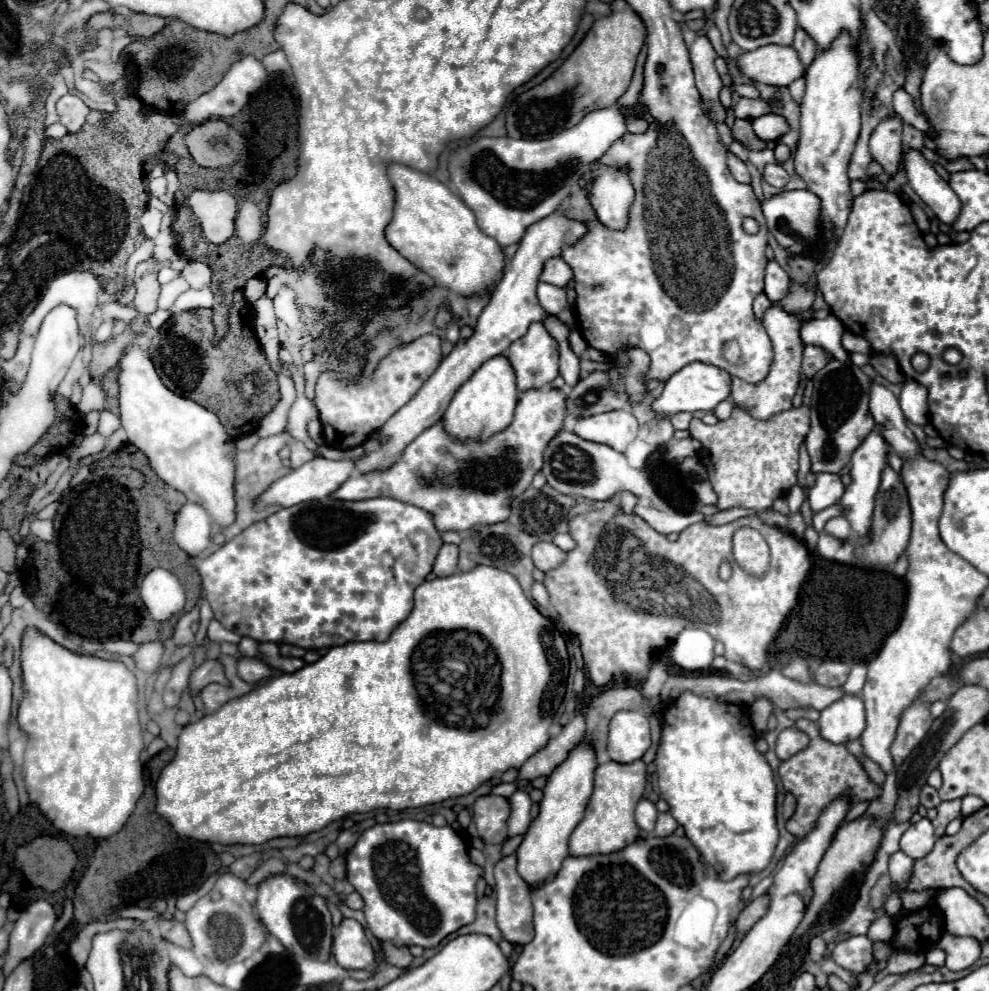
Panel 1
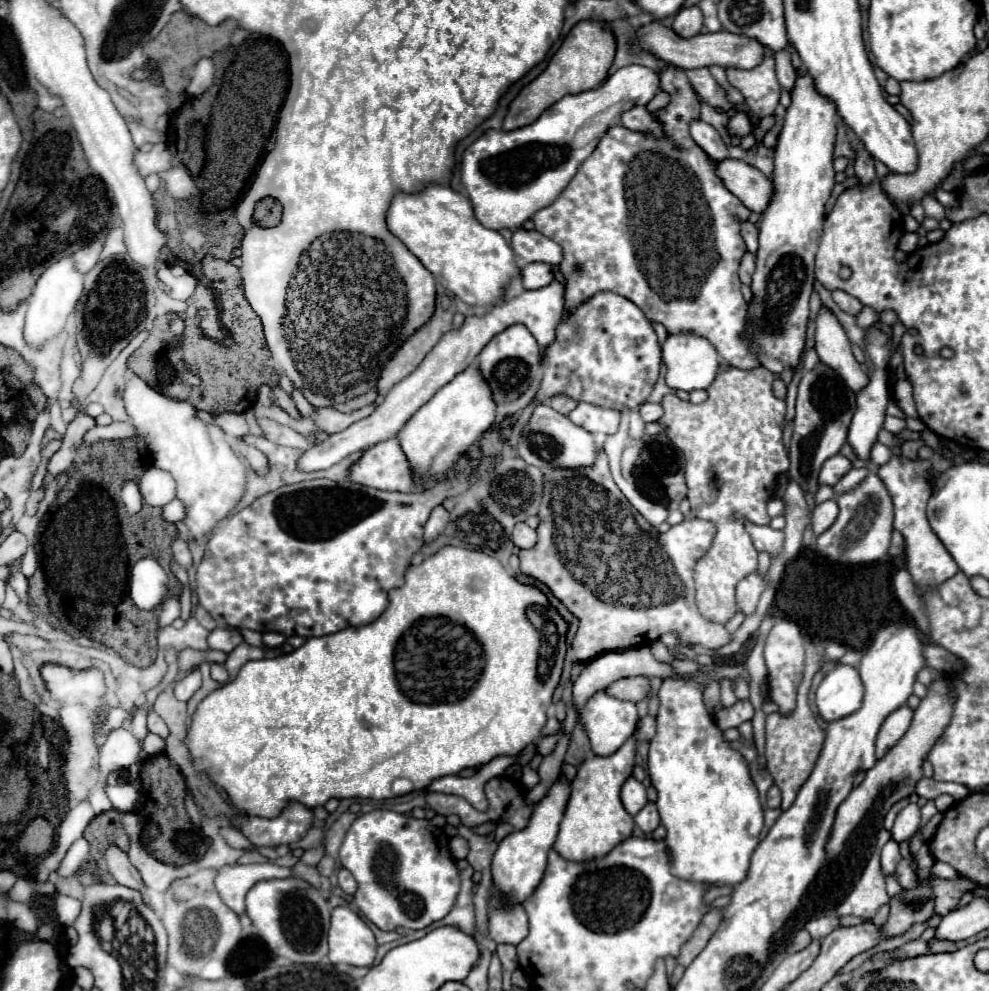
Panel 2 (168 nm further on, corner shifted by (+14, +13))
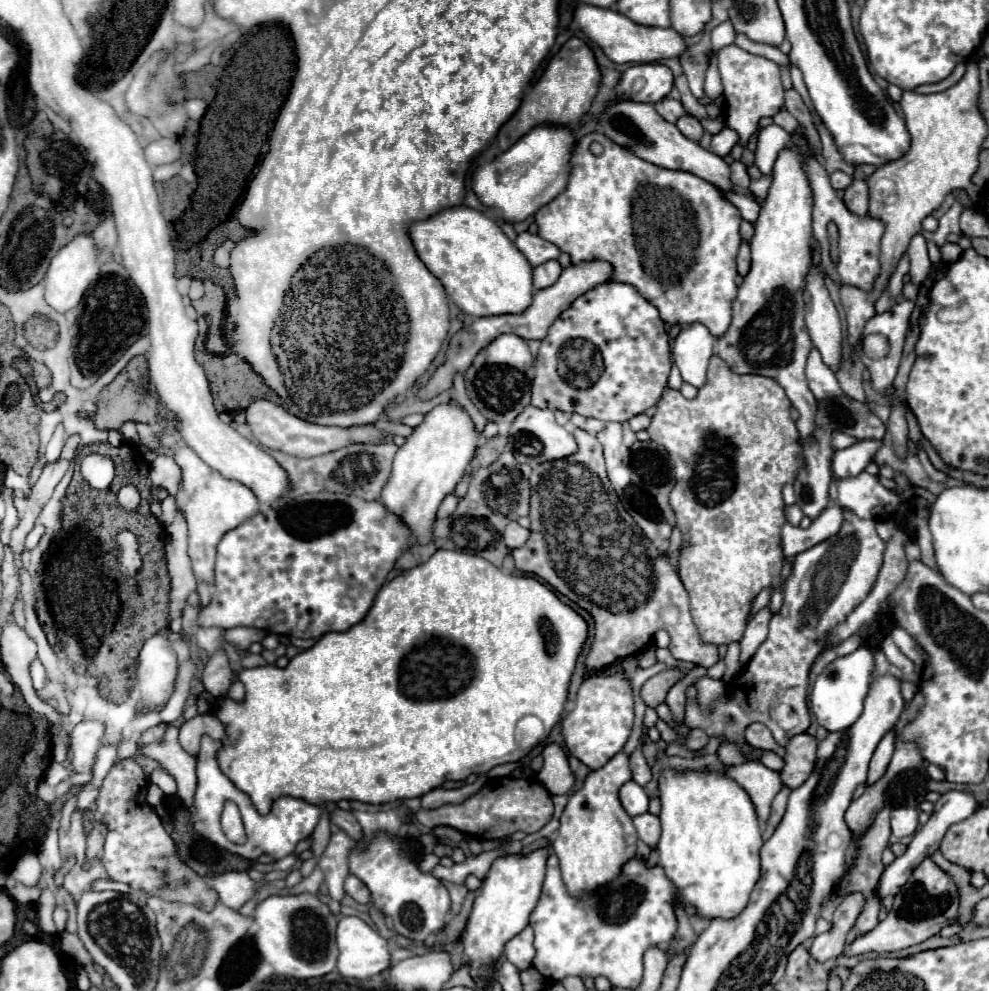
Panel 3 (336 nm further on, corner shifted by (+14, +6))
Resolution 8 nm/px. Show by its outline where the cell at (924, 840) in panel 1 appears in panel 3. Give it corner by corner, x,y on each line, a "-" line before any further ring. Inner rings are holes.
899,806
891,812
891,830
893,830
893,836
897,836
897,838
911,836
911,834
917,832
918,827
917,808

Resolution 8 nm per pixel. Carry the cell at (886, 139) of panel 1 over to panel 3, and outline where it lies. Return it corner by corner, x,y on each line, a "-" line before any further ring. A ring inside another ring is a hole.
853,180
849,188
845,188
845,204
851,212
865,216
869,208
869,186
865,180

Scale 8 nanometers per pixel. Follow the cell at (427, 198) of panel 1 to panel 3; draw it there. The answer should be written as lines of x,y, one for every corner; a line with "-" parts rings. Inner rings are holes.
453,206
445,208
427,220
411,222
407,226
409,238
413,242
415,252
419,254
421,262
427,266
427,270
441,280
447,296
451,302
463,310
469,316
495,316
495,314
519,314
523,312
533,298
533,278
531,278
531,266
525,260
525,256
515,248
515,244
501,232
499,224
485,216
479,210
473,210
469,206

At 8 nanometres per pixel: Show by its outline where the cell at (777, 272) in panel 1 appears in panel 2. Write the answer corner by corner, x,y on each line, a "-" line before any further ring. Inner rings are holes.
751,221
741,223
741,237
751,253
757,253
757,227

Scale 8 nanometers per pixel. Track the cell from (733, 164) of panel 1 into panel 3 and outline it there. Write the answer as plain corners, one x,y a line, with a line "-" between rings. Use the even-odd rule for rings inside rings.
683,116
683,118
679,118
675,126
681,130
683,136
687,136
687,138
693,140
693,142
699,142
699,140
703,138
703,132
705,132
703,126
701,126
701,122
695,120
693,116

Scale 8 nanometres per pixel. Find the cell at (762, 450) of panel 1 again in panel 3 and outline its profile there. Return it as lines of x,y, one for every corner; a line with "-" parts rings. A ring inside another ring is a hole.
713,356
711,362
709,362
709,370
707,370
707,384
703,388
699,388
699,394
695,400
687,400
681,396
679,390
667,390
661,400
657,402
657,412
651,420
651,426
647,428
649,436
653,442
661,444
671,460
675,462
675,476
677,476
677,484
669,496
671,500
671,506
675,510
675,516
677,516
677,526
681,528
683,532
683,540
691,544
691,548
685,548
681,550
681,558
679,558
679,576
689,592
689,598
691,598
691,616
693,616
693,622
699,630
699,636
703,642
709,642
709,644
731,644
731,642
739,642
741,636
743,636
743,630
747,626
747,614
751,610
751,600
765,588
765,586
771,586
771,590
775,590
779,586
779,572
781,572
781,566
783,566
783,550
779,548
779,542
781,542
781,526
785,524
785,516
783,516
783,498
781,498
781,488
783,484
791,484
797,476
797,470
801,466
801,460
799,460
799,452
801,452
801,444
799,444
799,432
797,432
797,426
795,422
791,420
789,416
791,412
791,402
785,394
785,390
773,380
773,378
765,378
765,376
755,376
755,374
733,374
733,370
729,370
729,366
725,366
725,362
721,362
721,358

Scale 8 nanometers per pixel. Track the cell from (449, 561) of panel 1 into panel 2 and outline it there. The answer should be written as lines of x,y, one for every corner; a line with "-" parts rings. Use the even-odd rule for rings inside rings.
437,505
431,515
429,515
429,521
425,523
425,541
433,541
437,535
443,533
445,525
449,521
449,511
443,507
443,505

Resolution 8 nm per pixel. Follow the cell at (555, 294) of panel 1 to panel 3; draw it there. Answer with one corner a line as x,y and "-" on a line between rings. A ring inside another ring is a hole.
549,260
549,262
533,268
533,286
535,286
535,290
549,288
551,284
557,282
559,276
561,276
559,262
557,260

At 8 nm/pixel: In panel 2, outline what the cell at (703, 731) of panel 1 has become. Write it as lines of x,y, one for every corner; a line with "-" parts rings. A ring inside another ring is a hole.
673,677
663,681
657,693
657,735
651,739
649,749
649,777
659,793
657,809
661,815
661,825
667,829
665,845
673,859
671,873
679,879
699,881
713,887
739,885
747,877
751,853
759,843
763,809
745,759
729,747
721,735
721,729
713,723
713,717
703,703
703,691
705,687
699,687
695,681

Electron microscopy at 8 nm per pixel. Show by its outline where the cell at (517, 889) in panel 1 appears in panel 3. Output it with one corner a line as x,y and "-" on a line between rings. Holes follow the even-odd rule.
527,926
523,932
519,932
517,936
513,936
503,950
503,956
515,964
519,970
525,970
531,966
531,960
535,956
535,948
533,948
533,930
531,926

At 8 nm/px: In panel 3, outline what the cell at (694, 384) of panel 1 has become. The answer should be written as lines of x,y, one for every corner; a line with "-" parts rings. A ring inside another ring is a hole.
691,324
683,328
671,344
673,362
677,364
683,382
701,388
707,378
709,358
713,356
715,338
703,324

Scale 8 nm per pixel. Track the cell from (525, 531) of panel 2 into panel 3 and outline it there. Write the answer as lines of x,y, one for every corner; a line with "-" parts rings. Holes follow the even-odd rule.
509,522
509,526
507,526
505,532
503,532
503,542
505,542
505,546
507,546
509,550
521,548
521,546
525,546
527,540
529,540
529,530
523,528
523,526
519,526
517,522

